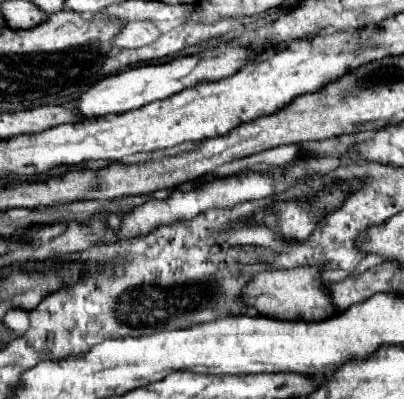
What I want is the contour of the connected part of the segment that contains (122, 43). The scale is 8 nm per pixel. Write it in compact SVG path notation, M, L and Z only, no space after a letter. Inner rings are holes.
M124 23L120 35L116 35L114 45L120 49L134 49L154 43L160 37L160 31L152 23Z

